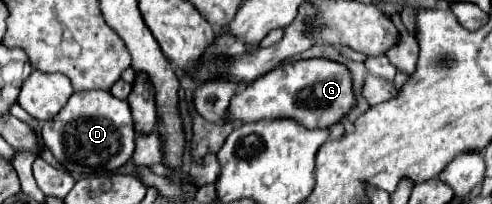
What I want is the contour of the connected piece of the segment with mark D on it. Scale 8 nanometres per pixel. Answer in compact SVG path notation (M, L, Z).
M109 91L73 93L59 115L43 125L41 137L55 159L77 175L115 171L131 159L135 149L131 109L127 101L113 97Z

